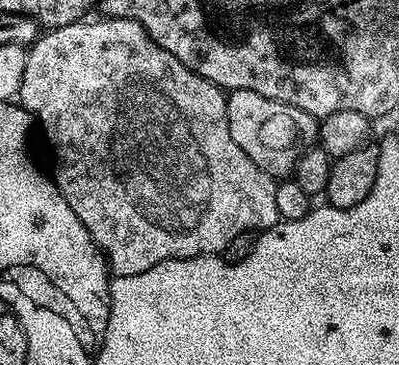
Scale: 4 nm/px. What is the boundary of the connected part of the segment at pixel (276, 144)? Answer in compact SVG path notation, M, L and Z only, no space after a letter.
M232 89L226 94L227 122L231 138L259 167L276 179L287 179L306 149L319 140L319 121L312 113L301 111L277 99L265 99L257 91Z

